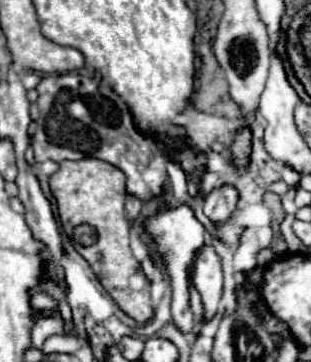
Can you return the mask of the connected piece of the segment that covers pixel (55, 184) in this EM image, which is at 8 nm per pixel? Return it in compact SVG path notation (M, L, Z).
M82 158L82 160L68 160L60 164L60 170L50 176L50 190L58 204L58 216L62 222L62 230L72 236L72 230L78 224L90 224L98 232L98 242L94 248L85 248L76 242L74 247L78 254L90 264L94 274L98 276L100 284L108 290L114 302L124 310L130 318L138 324L144 324L152 318L154 310L150 306L150 290L144 286L142 290L130 288L130 278L140 270L140 262L134 258L130 250L130 226L124 214L124 172L108 162L100 162L98 158Z

